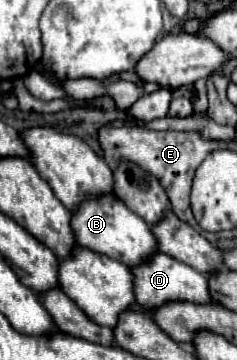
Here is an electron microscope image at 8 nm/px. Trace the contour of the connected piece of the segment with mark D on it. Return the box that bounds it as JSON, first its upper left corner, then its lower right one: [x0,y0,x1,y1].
[134,252,214,310]

